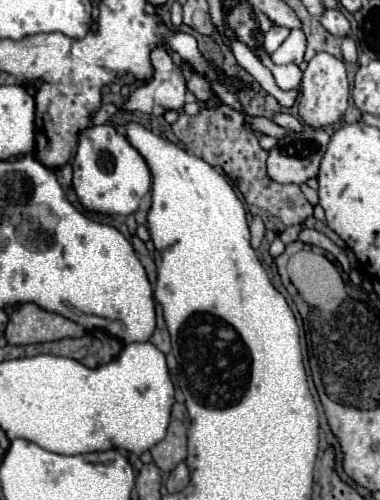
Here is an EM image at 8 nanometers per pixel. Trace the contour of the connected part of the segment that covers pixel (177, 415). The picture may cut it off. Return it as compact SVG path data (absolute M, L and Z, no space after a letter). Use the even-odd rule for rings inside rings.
M175 403L171 411L171 425L167 437L151 449L155 465L163 473L171 473L177 463L187 457L187 409L183 403Z

